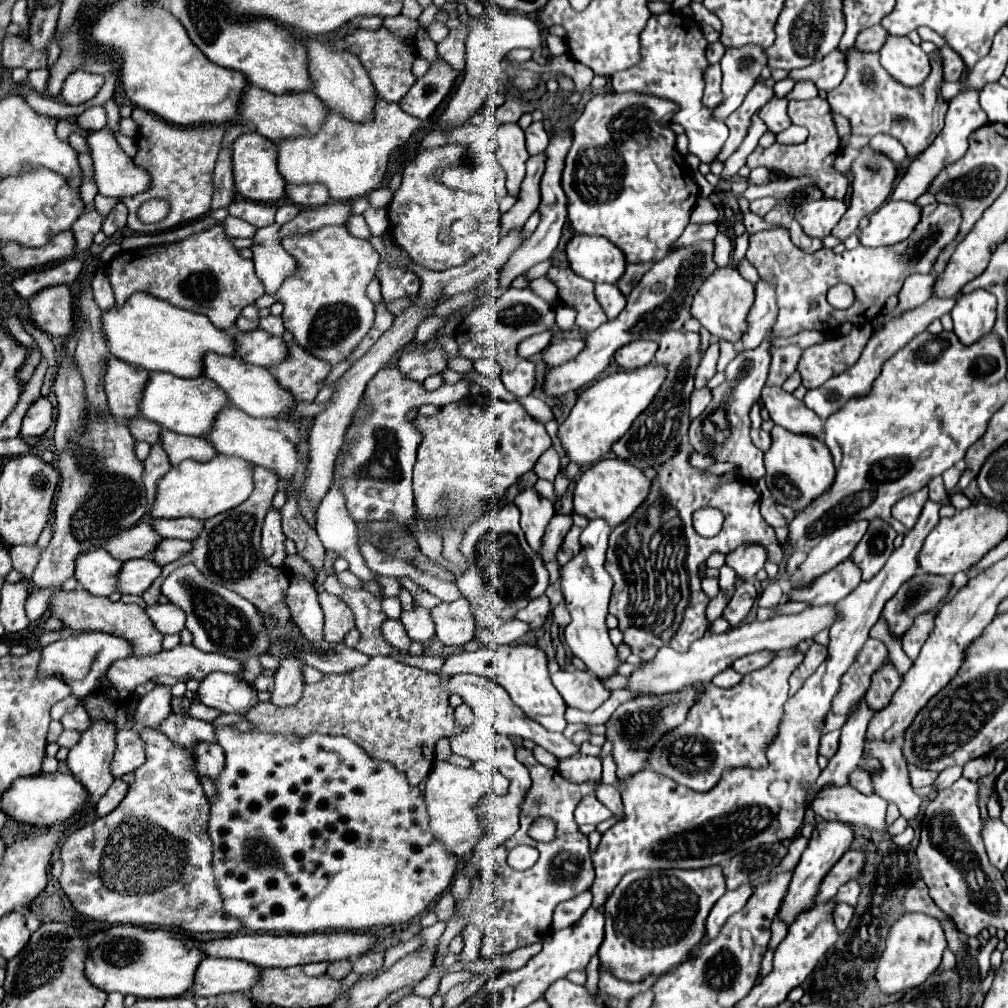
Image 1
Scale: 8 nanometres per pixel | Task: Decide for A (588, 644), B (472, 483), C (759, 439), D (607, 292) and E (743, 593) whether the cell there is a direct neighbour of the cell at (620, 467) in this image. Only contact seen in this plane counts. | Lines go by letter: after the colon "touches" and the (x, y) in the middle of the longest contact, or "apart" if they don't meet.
A: touches (604, 519)
B: apart
C: apart
D: apart
E: apart

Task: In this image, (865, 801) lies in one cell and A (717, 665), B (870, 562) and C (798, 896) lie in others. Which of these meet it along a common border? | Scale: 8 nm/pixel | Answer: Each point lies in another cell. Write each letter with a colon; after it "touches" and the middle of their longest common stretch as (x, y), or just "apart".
A: apart
B: apart
C: touches (836, 820)

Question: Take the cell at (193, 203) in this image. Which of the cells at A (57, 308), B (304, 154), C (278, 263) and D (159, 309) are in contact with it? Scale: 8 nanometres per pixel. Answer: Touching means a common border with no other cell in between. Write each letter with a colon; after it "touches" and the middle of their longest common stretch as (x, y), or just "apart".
A: apart
B: apart
C: apart
D: apart

